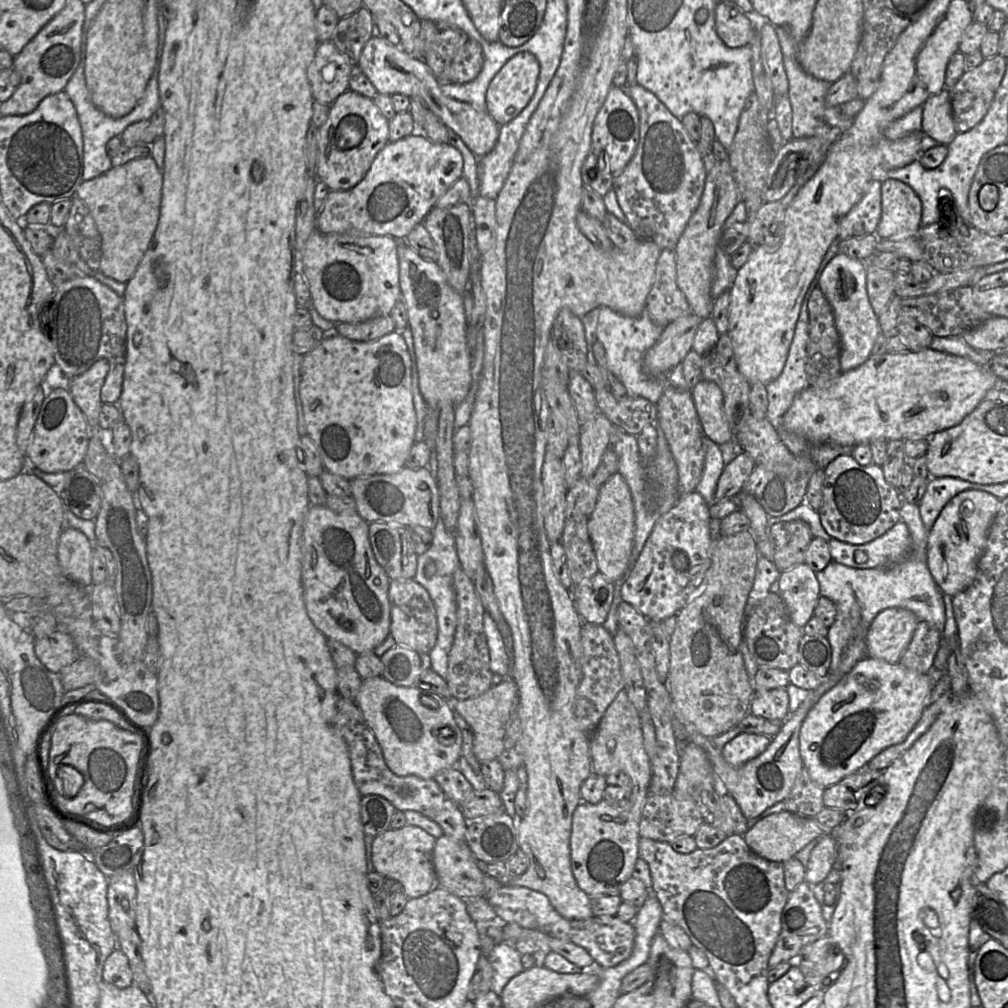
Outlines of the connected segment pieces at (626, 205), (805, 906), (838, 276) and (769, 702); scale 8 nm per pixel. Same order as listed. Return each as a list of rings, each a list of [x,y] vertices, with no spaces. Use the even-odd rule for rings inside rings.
[[[638,84],[627,85],[626,90],[639,113],[640,140],[631,161],[619,175],[614,176],[613,189],[630,229],[639,240],[654,242],[661,250],[675,249],[700,204],[707,177],[703,159],[698,144],[690,138],[681,120],[671,114],[652,92]]]
[[[803,881],[789,892],[787,902],[781,914],[781,932],[768,961],[769,969],[781,962],[794,962],[801,949],[828,935],[828,922],[823,918],[822,909],[816,900],[811,885]]]
[[[836,254],[825,267],[818,286],[829,301],[836,329],[840,337],[840,366],[842,372],[863,364],[872,354],[872,349],[881,330],[867,292],[866,262],[845,254]]]
[[[785,688],[754,691],[749,713],[771,721],[784,722],[789,714],[789,698]]]

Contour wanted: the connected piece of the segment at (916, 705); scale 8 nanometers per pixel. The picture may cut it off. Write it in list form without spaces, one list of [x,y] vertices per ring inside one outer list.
[[[865,656],[859,660],[853,669],[844,676],[834,687],[827,691],[811,708],[805,717],[799,731],[799,753],[803,763],[804,769],[807,771],[809,777],[813,782],[822,788],[827,788],[838,783],[843,778],[867,767],[869,761],[884,749],[903,742],[915,725],[922,717],[924,709],[929,703],[929,698],[932,694],[934,687],[934,680],[930,673],[920,674],[913,670],[907,669],[900,663],[891,664],[883,660],[875,659]]]

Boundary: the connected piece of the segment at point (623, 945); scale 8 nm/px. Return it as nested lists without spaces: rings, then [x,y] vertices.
[[[501,885],[485,898],[493,907],[500,923],[517,924],[523,928],[537,930],[551,937],[572,942],[584,948],[596,965],[603,968],[614,967],[630,957],[635,938],[633,924],[615,916],[591,917],[585,920],[569,920],[561,916],[548,898],[526,887]]]

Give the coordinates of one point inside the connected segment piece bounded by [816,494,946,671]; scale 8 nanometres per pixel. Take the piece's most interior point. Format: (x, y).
(859, 595)

